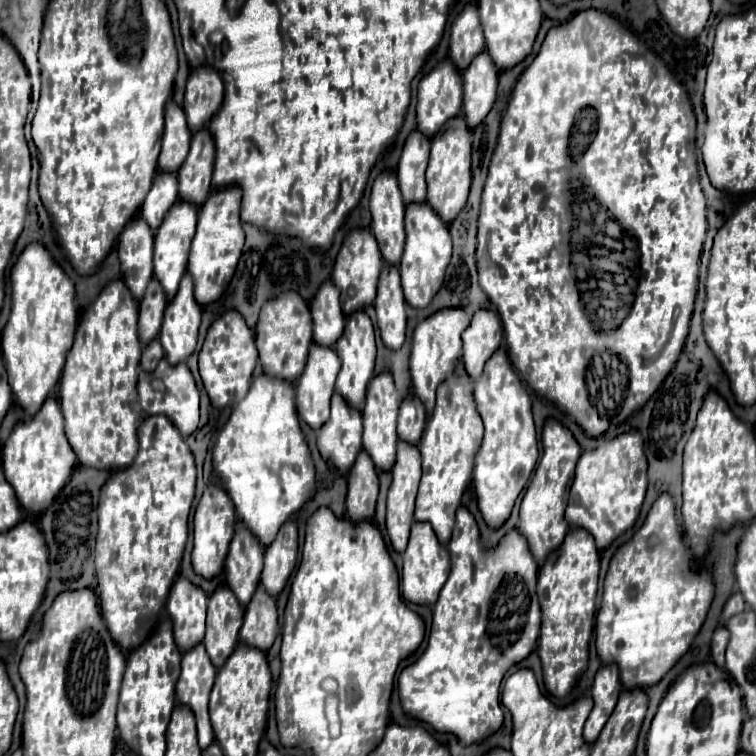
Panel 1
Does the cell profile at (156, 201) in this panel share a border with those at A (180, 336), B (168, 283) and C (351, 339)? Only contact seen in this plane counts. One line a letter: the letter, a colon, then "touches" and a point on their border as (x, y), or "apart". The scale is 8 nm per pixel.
A: apart
B: touches (165, 215)
C: apart

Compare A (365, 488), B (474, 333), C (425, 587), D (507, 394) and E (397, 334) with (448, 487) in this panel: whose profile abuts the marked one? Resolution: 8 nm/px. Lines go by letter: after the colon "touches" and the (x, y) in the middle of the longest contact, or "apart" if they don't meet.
A: apart
B: touches (466, 371)
C: touches (432, 529)
D: touches (482, 434)
E: apart

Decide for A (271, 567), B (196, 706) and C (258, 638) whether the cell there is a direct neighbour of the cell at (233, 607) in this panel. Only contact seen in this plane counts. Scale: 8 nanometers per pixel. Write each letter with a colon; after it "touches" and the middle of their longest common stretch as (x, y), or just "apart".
A: apart
B: touches (208, 656)
C: touches (241, 625)

